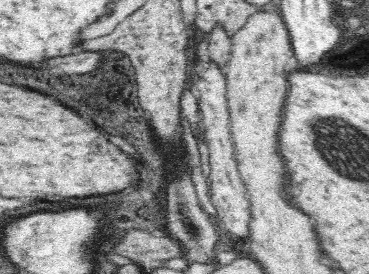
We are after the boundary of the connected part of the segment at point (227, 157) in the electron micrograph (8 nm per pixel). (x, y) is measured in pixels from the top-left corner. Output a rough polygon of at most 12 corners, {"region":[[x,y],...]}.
{"region":[[213,60],[193,91],[209,148],[210,202],[235,240],[252,209],[237,169],[227,79]]}

